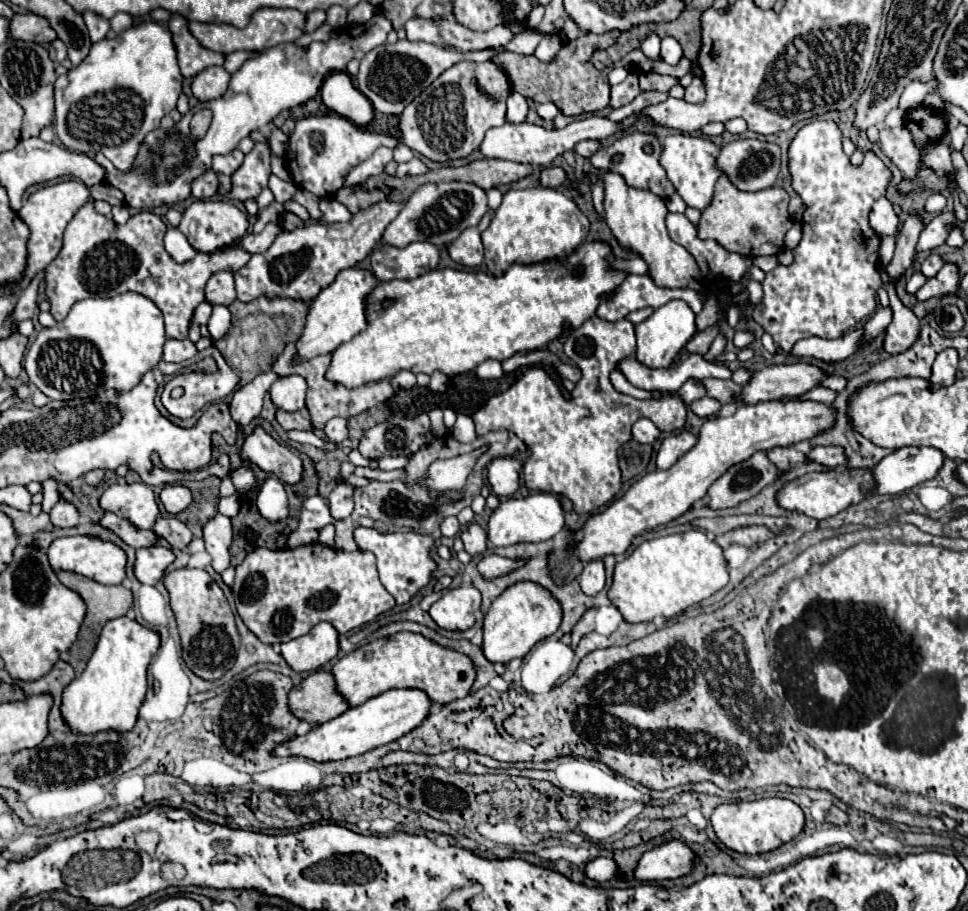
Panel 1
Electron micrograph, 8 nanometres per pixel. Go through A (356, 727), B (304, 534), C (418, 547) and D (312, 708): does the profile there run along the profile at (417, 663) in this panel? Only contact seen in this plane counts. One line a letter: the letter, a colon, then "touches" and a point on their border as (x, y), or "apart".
A: touches (394, 688)
B: apart
C: apart
D: touches (337, 690)

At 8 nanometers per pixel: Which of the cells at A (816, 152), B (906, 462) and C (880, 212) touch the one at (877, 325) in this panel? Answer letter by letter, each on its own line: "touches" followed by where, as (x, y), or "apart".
A: touches (869, 316)
B: apart
C: apart

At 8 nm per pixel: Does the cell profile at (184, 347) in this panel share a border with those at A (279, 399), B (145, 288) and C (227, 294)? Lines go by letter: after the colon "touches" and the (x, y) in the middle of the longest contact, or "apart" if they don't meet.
A: apart
B: touches (177, 339)
C: apart

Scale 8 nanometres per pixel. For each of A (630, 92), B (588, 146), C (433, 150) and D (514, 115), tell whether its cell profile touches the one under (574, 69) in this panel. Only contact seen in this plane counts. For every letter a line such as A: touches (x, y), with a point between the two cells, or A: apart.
A: touches (609, 96)
B: apart
C: touches (504, 72)
D: touches (519, 93)

